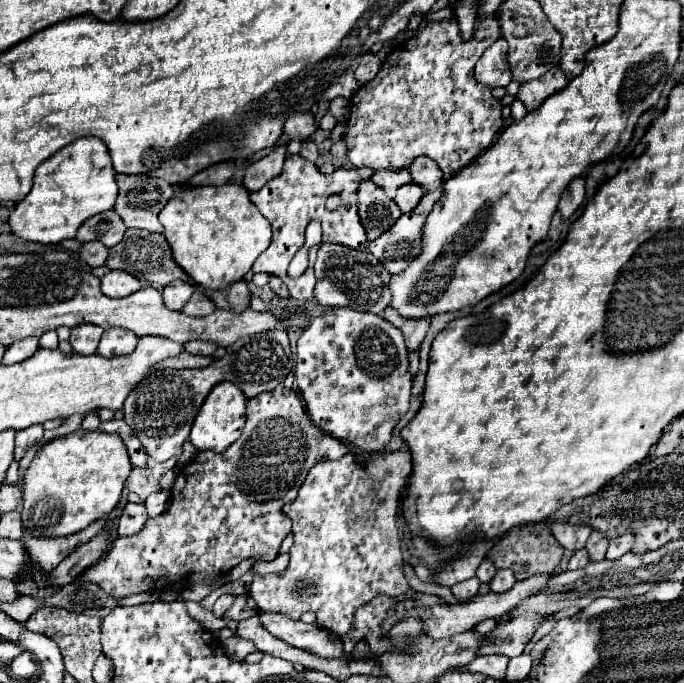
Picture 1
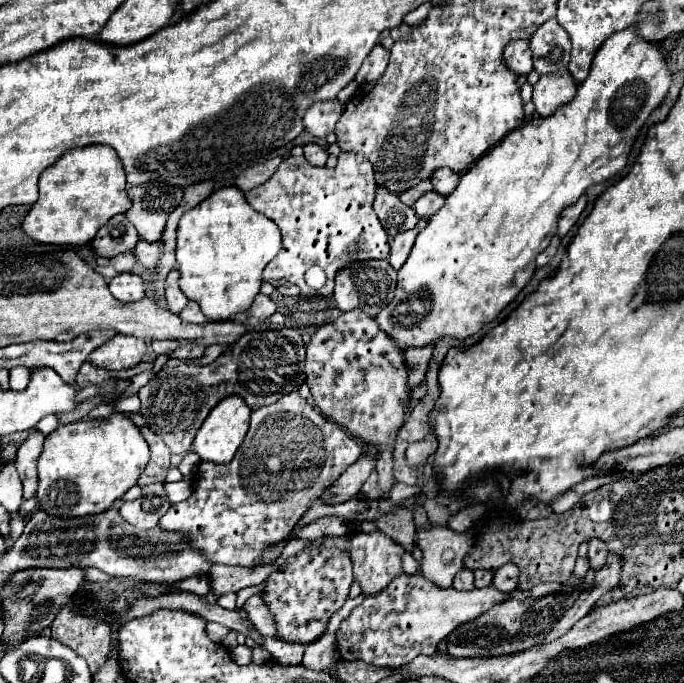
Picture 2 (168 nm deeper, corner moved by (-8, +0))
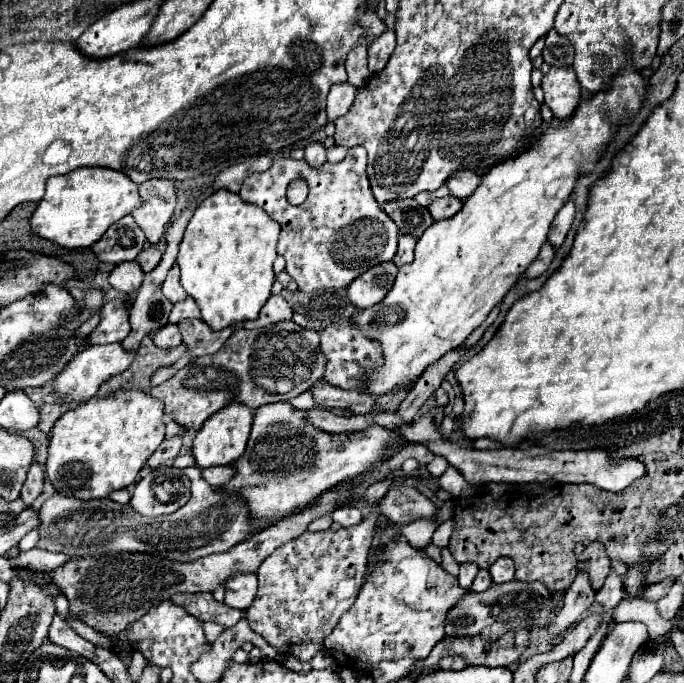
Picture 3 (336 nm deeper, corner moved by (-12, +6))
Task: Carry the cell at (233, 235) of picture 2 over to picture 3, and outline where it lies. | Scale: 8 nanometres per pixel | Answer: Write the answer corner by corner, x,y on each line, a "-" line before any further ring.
224,188
210,194
196,208
180,242
180,252
178,252
178,266
182,272
180,280
184,290
200,306
202,320
206,320
214,330
222,330
226,326
258,318
258,312
266,304
274,282
272,264
276,260
278,236
280,236
280,226
276,224
276,220
272,220
262,208
242,202
238,194
228,192

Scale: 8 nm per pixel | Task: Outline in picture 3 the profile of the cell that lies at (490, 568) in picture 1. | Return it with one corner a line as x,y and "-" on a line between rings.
480,570
478,572
478,576
474,578
474,582
472,582
472,592
484,592
484,590
488,590
492,586
492,578
490,578
490,572
488,570

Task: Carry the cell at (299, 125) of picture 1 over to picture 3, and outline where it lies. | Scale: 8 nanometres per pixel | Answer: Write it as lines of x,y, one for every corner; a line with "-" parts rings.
334,84
328,92
328,100
326,100
326,114
328,114
328,122
334,122
336,118
344,116
350,106
352,100
356,96
356,88
350,84

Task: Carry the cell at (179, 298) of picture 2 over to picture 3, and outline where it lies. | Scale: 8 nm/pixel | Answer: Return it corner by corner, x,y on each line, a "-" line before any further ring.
174,264
172,266
172,270
168,272
168,276
166,276
166,280
164,280
164,284
162,284
162,290
164,290
164,296
172,302
172,304
176,304
176,302
182,302
188,294
184,292
184,288
180,286
180,268

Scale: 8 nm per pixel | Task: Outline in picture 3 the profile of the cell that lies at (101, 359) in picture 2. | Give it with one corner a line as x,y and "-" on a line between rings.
102,344
102,346
88,346
84,352
76,354
76,358
64,368
64,372
56,378
54,382
54,392
60,396
70,396
72,400
84,400
84,398
92,398
98,392
98,386
108,380
110,376
116,376
120,372
124,372
132,360
134,360
136,352
128,352
122,344

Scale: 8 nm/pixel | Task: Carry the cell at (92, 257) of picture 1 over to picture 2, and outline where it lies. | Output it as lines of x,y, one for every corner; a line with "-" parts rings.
132,252
128,254
118,254
116,258
110,260
112,266
118,270
118,272
132,272
134,266
136,266
136,256

